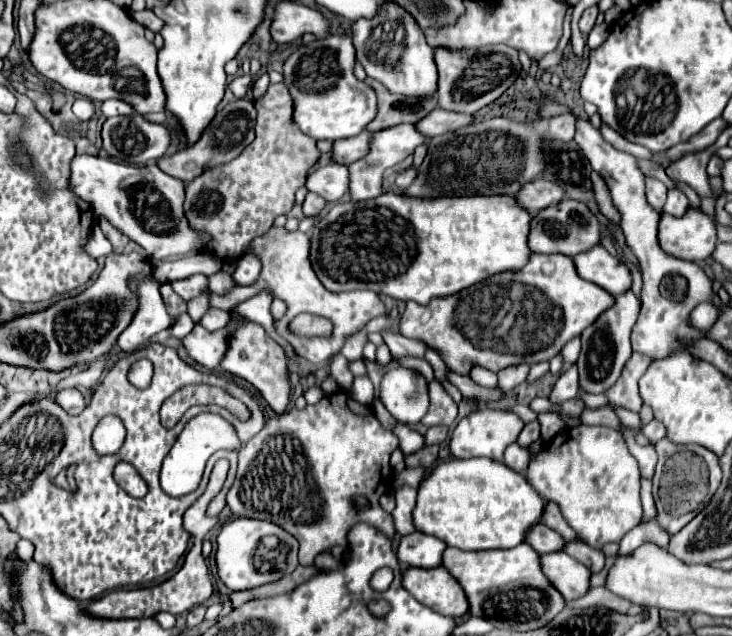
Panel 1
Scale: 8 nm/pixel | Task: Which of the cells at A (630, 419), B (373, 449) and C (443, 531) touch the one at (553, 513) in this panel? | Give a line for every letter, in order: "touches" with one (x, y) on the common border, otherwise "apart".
A: apart
B: apart
C: touches (543, 511)

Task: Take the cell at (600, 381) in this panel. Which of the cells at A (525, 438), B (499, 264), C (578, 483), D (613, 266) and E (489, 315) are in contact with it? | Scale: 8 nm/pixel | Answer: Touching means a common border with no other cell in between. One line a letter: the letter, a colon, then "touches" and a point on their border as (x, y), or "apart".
A: apart
B: apart
C: apart
D: touches (623, 293)
E: touches (599, 315)

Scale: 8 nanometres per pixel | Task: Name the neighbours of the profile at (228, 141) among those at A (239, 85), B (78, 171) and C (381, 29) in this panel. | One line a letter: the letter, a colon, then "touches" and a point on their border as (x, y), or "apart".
A: touches (240, 98)
B: touches (169, 174)
C: apart

